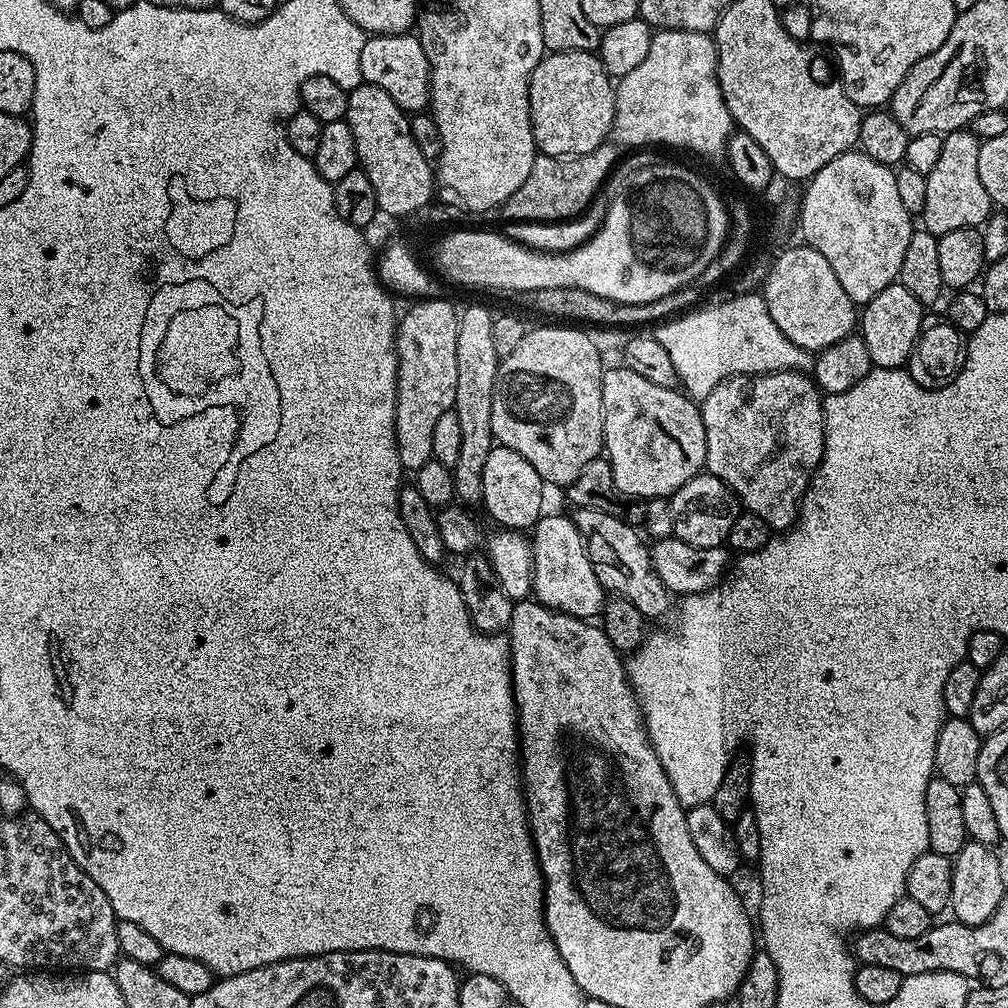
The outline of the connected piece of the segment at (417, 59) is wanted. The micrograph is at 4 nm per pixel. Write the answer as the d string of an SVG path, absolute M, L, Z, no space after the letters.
M403 32L389 36L369 35L362 46L362 74L364 83L378 86L378 90L386 90L400 109L415 114L429 107L432 99L432 71L426 58L426 50L422 50L419 35Z

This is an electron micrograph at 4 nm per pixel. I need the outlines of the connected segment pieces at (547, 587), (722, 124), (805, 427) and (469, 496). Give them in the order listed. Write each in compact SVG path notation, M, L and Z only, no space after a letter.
M541 515L540 521L530 532L532 596L536 603L566 616L599 617L604 611L606 590L598 582L598 574L594 574L582 534L578 534L578 526L574 526L571 515L548 515Z
M684 28L657 31L650 42L650 54L630 74L619 77L616 89L616 113L612 132L624 144L669 144L689 148L704 156L720 156L734 131L734 121L716 77L715 39L707 32L687 32Z
M785 370L783 372L762 372L755 376L731 376L724 380L710 394L703 397L699 405L700 417L706 426L706 458L704 468L711 476L716 476L722 482L731 486L733 494L747 511L758 514L772 530L787 530L792 527L799 511L800 502L804 498L804 491L812 483L812 475L820 467L820 460L824 457L824 401L822 393L816 386L811 375L803 376L800 370Z
M472 304L459 313L457 319L457 387L453 412L458 414L461 427L461 452L453 468L457 499L466 506L482 502L482 468L495 445L493 434L493 390L497 380L500 357L494 349L493 313L480 305Z

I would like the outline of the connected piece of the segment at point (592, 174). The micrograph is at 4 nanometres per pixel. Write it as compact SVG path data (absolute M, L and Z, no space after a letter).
M611 143L599 144L590 154L581 156L537 155L530 174L514 194L503 204L505 221L508 222L559 222L580 215L588 203L601 191L604 179L617 167L616 152Z

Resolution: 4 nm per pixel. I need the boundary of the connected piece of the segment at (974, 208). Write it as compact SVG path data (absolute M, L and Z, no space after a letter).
M971 130L950 132L944 136L942 155L927 177L926 206L922 213L923 231L932 232L939 238L950 234L950 230L979 229L993 215L994 205L990 194L986 194L986 186L978 178L980 146L981 141Z

